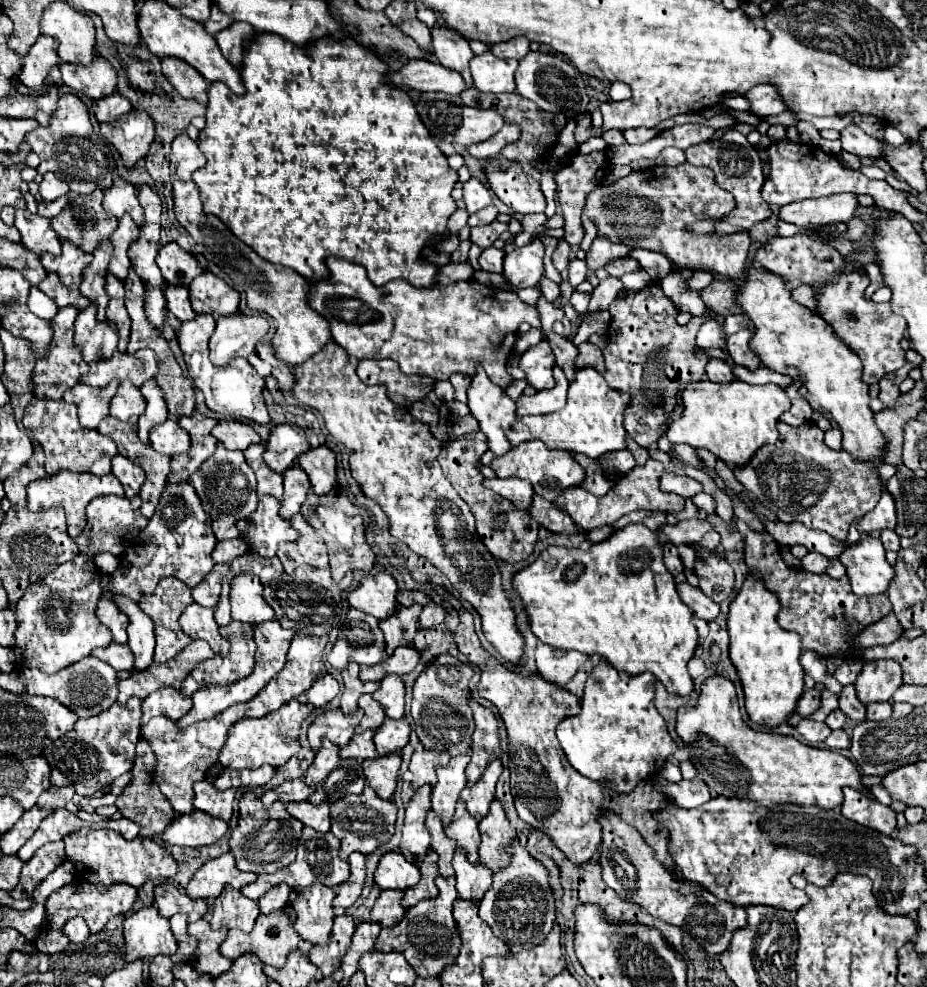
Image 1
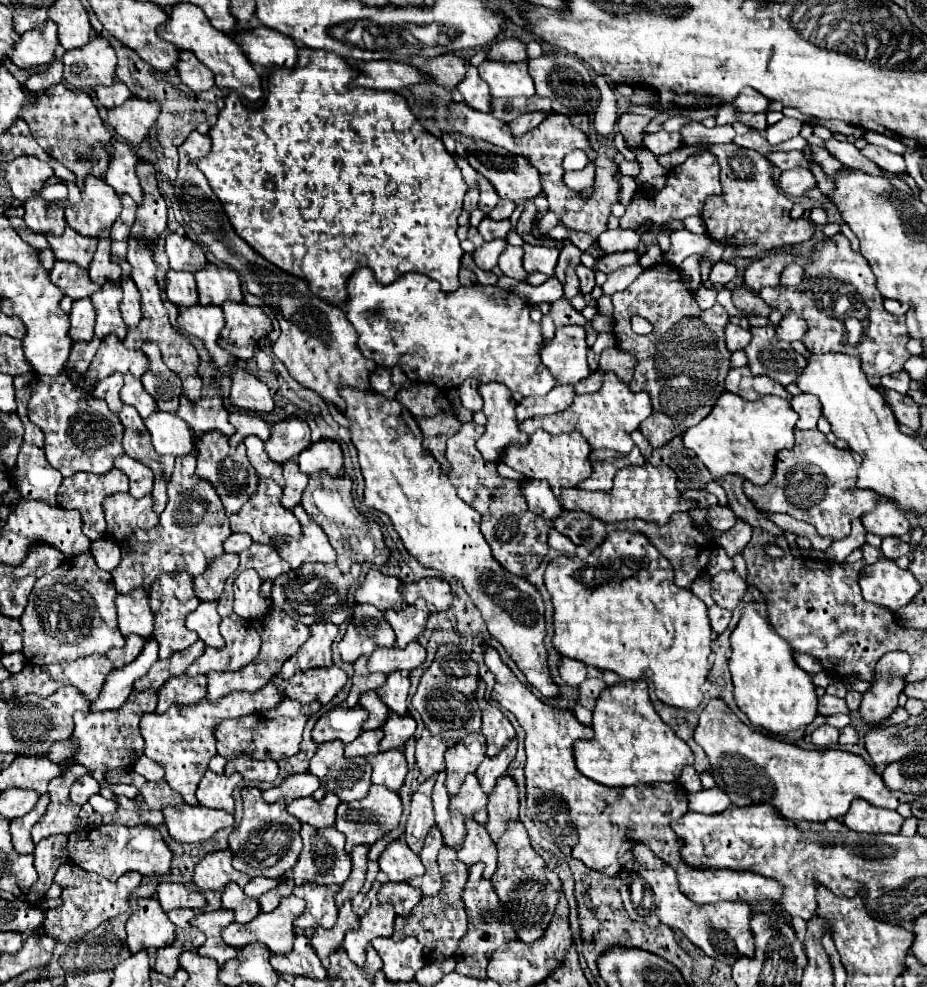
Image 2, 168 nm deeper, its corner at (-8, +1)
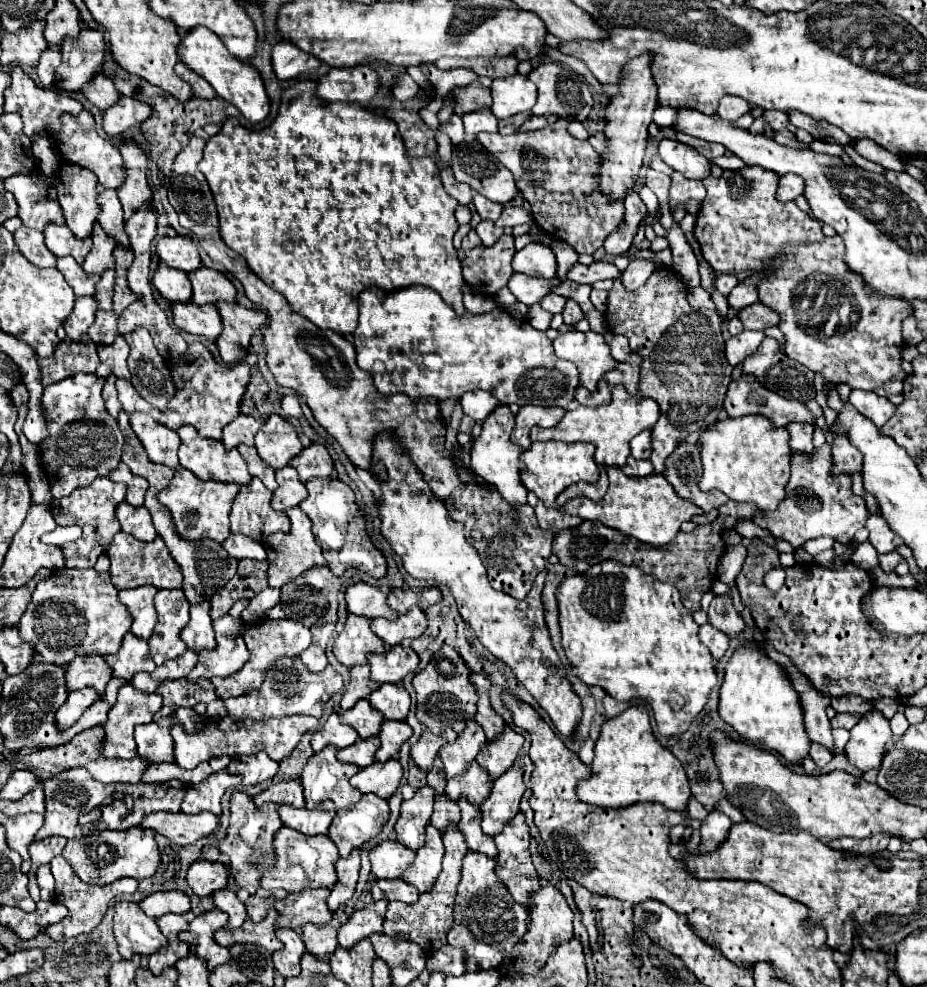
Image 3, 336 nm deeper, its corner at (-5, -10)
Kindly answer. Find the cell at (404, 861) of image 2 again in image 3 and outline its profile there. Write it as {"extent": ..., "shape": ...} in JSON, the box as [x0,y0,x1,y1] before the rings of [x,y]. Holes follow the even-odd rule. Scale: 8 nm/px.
{"extent":[370,840,414,878],"shape":[[[386,840],[370,850],[370,862],[376,878],[402,878],[414,862],[414,852],[396,840]]]}

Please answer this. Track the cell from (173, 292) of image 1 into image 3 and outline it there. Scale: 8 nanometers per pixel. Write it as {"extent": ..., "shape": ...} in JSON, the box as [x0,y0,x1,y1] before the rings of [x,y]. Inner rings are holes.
{"extent":[152,264,192,304],"shape":[[[160,264],[152,282],[156,290],[162,294],[162,298],[166,298],[170,304],[176,304],[176,302],[186,304],[192,298],[192,286],[190,286],[188,274],[184,272],[178,272],[174,268]]]}

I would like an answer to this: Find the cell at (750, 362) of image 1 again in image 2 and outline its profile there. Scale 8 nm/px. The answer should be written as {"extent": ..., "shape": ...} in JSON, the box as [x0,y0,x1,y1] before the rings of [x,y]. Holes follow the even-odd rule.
{"extent":[743,325,807,385],"shape":[[[773,325],[751,329],[751,333],[753,341],[743,349],[749,359],[749,369],[755,375],[769,375],[781,385],[795,383],[807,365],[807,359],[799,353],[795,355],[787,341],[777,339]]]}

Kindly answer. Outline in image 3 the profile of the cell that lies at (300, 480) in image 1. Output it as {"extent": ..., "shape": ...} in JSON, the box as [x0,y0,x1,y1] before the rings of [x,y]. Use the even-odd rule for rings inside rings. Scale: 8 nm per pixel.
{"extent":[272,466,306,510],"shape":[[[286,466],[276,472],[278,490],[272,496],[274,510],[288,510],[298,506],[306,498],[306,486],[298,480],[298,472],[292,466]]]}

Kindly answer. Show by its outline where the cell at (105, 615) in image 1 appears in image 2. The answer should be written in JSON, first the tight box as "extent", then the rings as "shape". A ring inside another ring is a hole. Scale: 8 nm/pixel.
{"extent":[117,589,153,637],"shape":[[[133,589],[131,593],[119,595],[117,599],[119,631],[127,635],[151,637],[153,633],[153,611],[149,607],[149,595],[145,589]]]}

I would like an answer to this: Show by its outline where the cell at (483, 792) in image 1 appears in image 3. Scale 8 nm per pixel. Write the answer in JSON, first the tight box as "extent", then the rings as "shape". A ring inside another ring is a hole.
{"extent":[476,726,524,780],"shape":[[[506,726],[494,742],[486,742],[482,746],[476,756],[476,762],[488,772],[490,780],[496,780],[498,776],[502,776],[502,772],[506,772],[506,768],[514,764],[518,752],[522,750],[522,744],[524,736]]]}

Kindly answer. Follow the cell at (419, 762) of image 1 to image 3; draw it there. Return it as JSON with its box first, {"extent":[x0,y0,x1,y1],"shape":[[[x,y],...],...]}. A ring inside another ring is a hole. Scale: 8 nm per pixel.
{"extent":[410,727,458,774],"shape":[[[447,727],[444,732],[445,736],[444,734],[432,734],[430,730],[424,730],[424,734],[418,738],[418,742],[412,744],[412,748],[410,748],[412,760],[422,768],[424,774],[432,768],[432,762],[434,762],[438,750],[442,748],[442,744],[446,744],[446,741],[453,743],[458,737],[458,734],[450,727]]]}

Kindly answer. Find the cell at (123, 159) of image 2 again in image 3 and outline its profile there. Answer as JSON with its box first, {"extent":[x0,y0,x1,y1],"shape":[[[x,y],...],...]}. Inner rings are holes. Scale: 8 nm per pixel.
{"extent":[56,110,126,192],"shape":[[[82,110],[78,116],[64,114],[62,122],[64,122],[64,126],[62,126],[62,132],[58,132],[56,142],[58,142],[58,148],[64,156],[64,160],[92,170],[98,176],[98,192],[104,192],[110,188],[118,190],[122,180],[126,180],[126,168],[122,164],[122,156],[120,156],[116,146],[112,146],[108,140],[98,136],[98,132],[94,128],[92,114],[88,110]]]}

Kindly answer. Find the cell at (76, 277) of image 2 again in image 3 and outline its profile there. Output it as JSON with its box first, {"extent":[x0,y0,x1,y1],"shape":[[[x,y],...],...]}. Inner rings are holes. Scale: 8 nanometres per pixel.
{"extent":[56,256,98,298],"shape":[[[64,256],[64,258],[58,258],[58,266],[56,266],[64,280],[70,284],[70,288],[74,290],[76,298],[84,298],[84,296],[94,296],[94,288],[98,284],[98,276],[94,274],[86,274],[82,270],[82,266],[76,264],[76,260],[72,256]]]}

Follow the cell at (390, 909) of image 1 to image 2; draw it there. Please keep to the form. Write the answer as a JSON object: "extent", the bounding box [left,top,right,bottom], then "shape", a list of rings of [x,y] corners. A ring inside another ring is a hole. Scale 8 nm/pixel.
{"extent":[379,881,421,915],"shape":[[[387,881],[379,889],[379,903],[385,903],[385,901],[393,903],[397,915],[407,915],[421,901],[421,891],[411,887],[405,881],[401,883]]]}

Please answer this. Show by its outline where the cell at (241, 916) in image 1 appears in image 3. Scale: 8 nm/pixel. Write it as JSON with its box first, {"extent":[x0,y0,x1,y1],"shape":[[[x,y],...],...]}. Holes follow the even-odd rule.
{"extent":[212,888,248,928],"shape":[[[224,888],[224,890],[214,892],[212,898],[214,898],[214,906],[230,916],[230,920],[228,920],[228,928],[238,928],[238,926],[242,926],[242,924],[246,922],[248,914],[246,914],[244,904],[236,898],[236,892]]]}

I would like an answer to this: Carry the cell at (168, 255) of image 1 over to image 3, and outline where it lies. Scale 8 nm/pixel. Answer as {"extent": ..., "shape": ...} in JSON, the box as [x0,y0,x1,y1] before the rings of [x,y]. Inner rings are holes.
{"extent":[156,236,202,274],"shape":[[[164,236],[158,242],[156,252],[158,252],[162,264],[182,270],[186,274],[190,274],[190,272],[198,270],[198,266],[202,266],[198,248],[190,236],[174,236],[174,238]]]}

